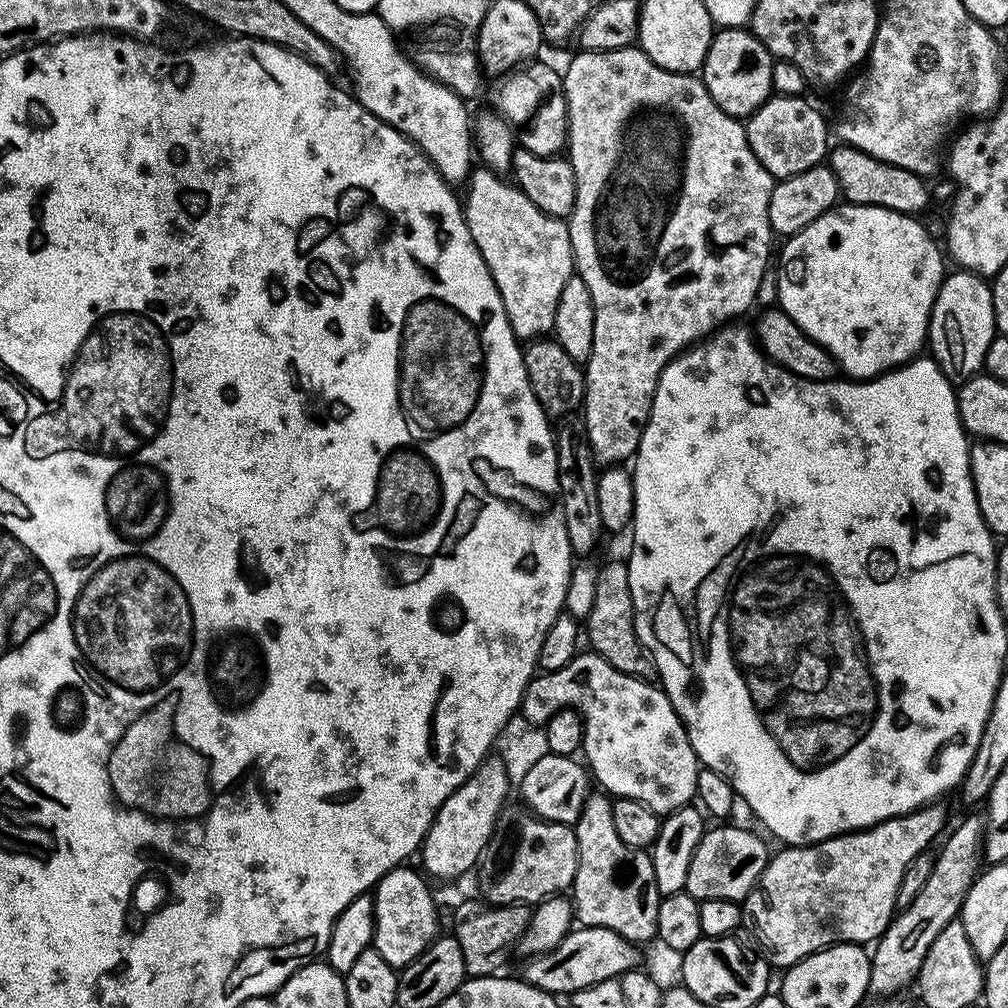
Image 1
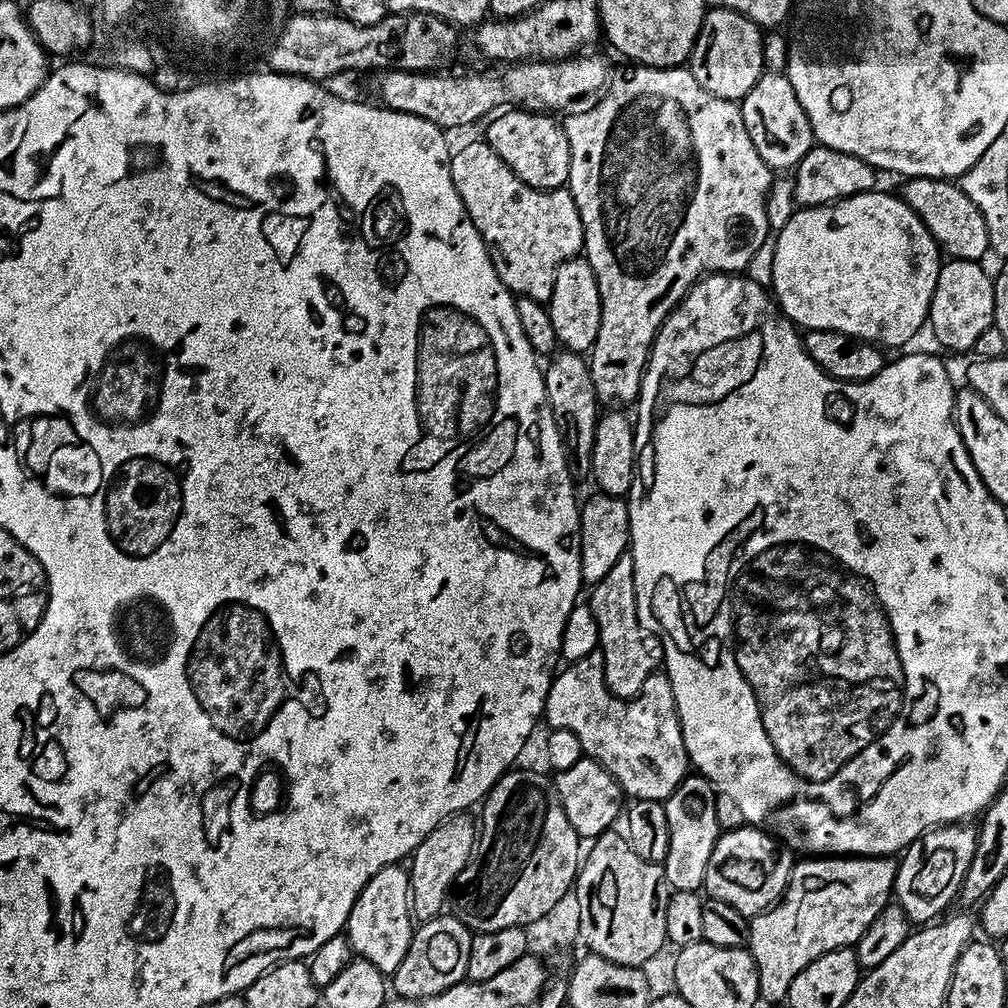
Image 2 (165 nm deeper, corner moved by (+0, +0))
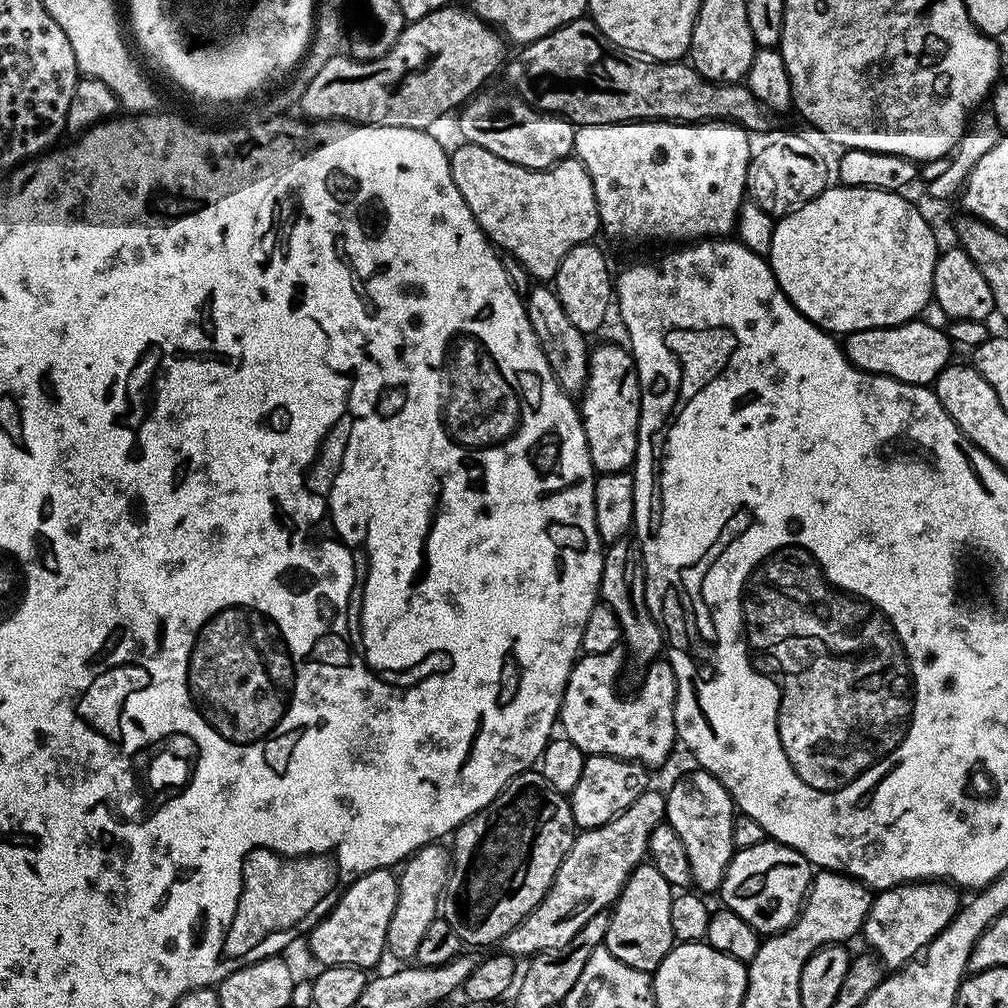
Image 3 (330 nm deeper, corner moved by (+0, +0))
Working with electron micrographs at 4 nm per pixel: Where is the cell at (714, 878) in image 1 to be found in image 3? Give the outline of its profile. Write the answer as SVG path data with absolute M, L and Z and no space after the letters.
M766 838L758 846L733 851L718 896L724 899L721 900L723 907L738 914L738 918L745 920L757 934L785 932L800 917L813 875L813 865L801 852Z

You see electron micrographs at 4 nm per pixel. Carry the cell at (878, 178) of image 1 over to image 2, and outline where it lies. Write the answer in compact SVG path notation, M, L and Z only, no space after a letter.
M914 176L903 181L898 189L899 195L918 214L918 218L926 226L926 230L936 239L936 247L945 257L953 260L983 261L989 255L986 222L982 222L982 214L978 214L978 206L966 198L959 183L947 179L935 180L929 176Z

